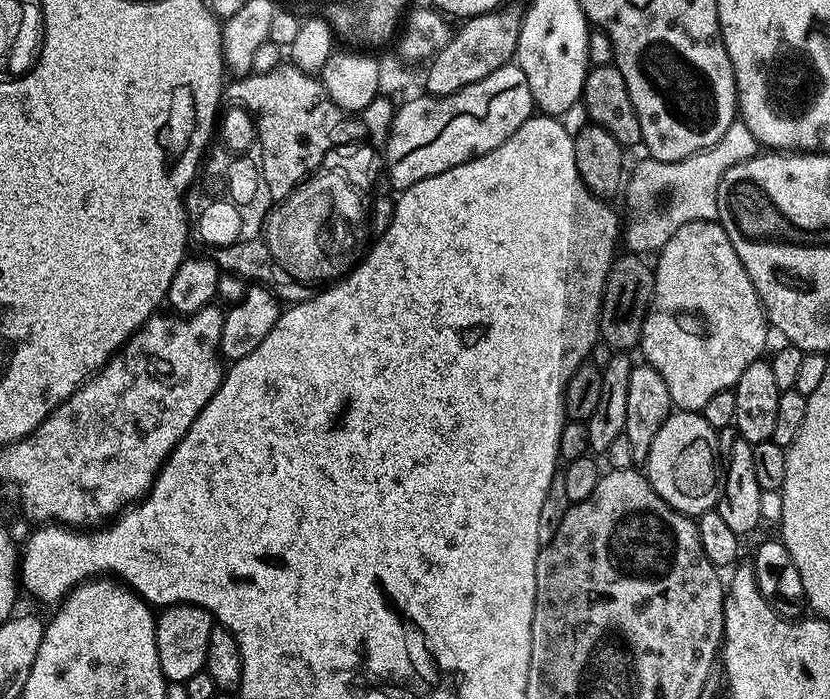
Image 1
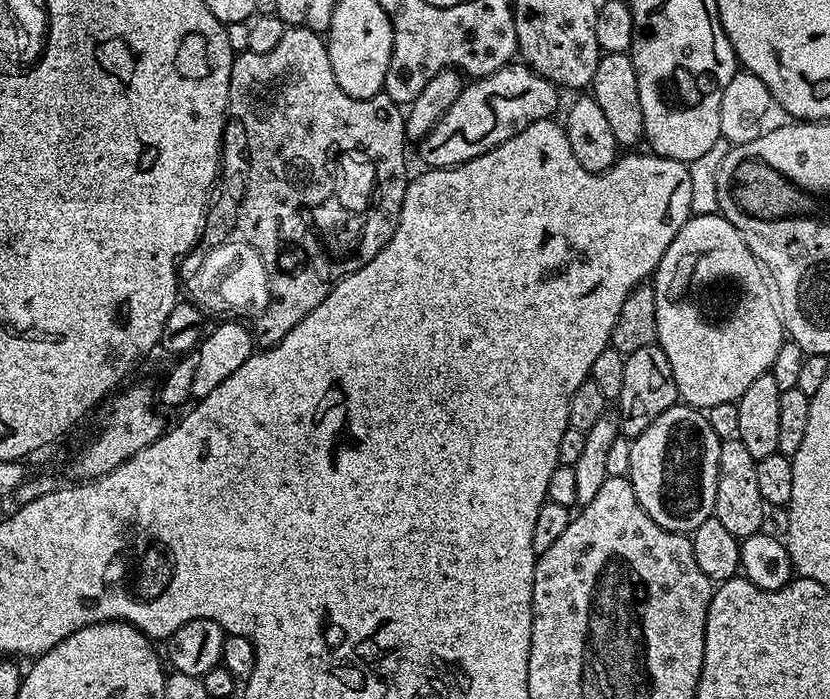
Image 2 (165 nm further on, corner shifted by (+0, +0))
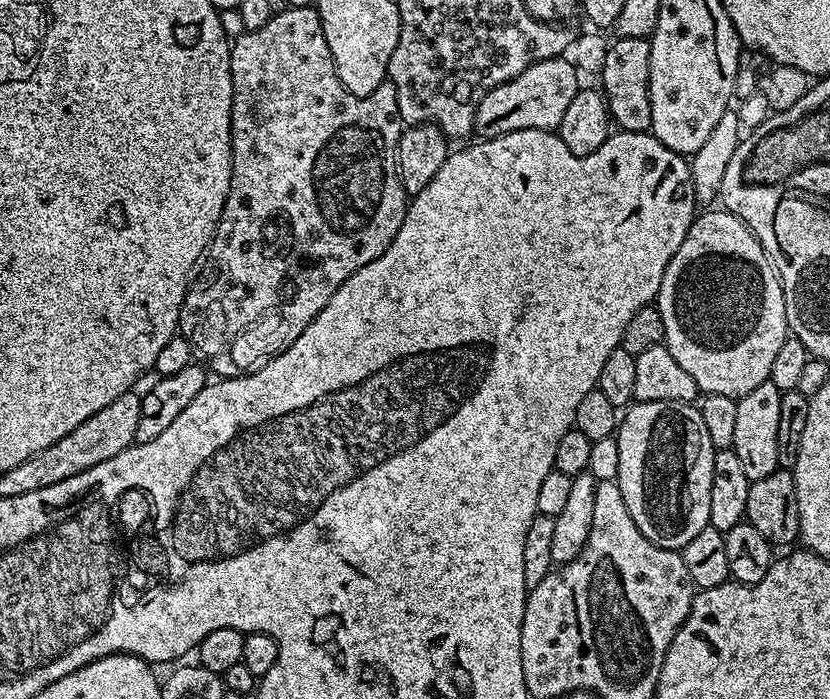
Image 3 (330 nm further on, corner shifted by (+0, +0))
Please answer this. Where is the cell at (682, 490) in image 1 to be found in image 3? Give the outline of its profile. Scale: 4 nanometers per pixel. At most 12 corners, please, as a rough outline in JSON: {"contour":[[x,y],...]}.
{"contour":[[695,403],[623,413],[615,482],[634,526],[684,548],[717,453]]}

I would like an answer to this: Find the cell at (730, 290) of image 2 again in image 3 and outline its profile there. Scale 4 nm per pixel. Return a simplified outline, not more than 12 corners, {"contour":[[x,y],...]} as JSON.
{"contour":[[701,211],[654,301],[704,394],[768,379],[790,335],[772,259]]}

